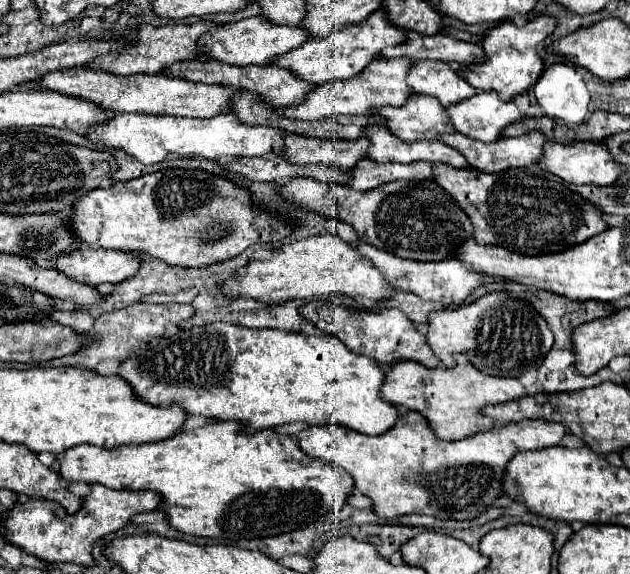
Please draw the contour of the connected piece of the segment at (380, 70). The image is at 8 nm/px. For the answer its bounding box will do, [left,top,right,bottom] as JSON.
[277,57,413,119]

